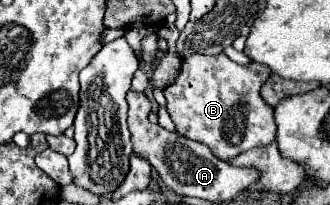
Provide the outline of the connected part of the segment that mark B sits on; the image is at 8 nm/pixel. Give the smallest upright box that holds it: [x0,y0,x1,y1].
[163,53,277,161]

